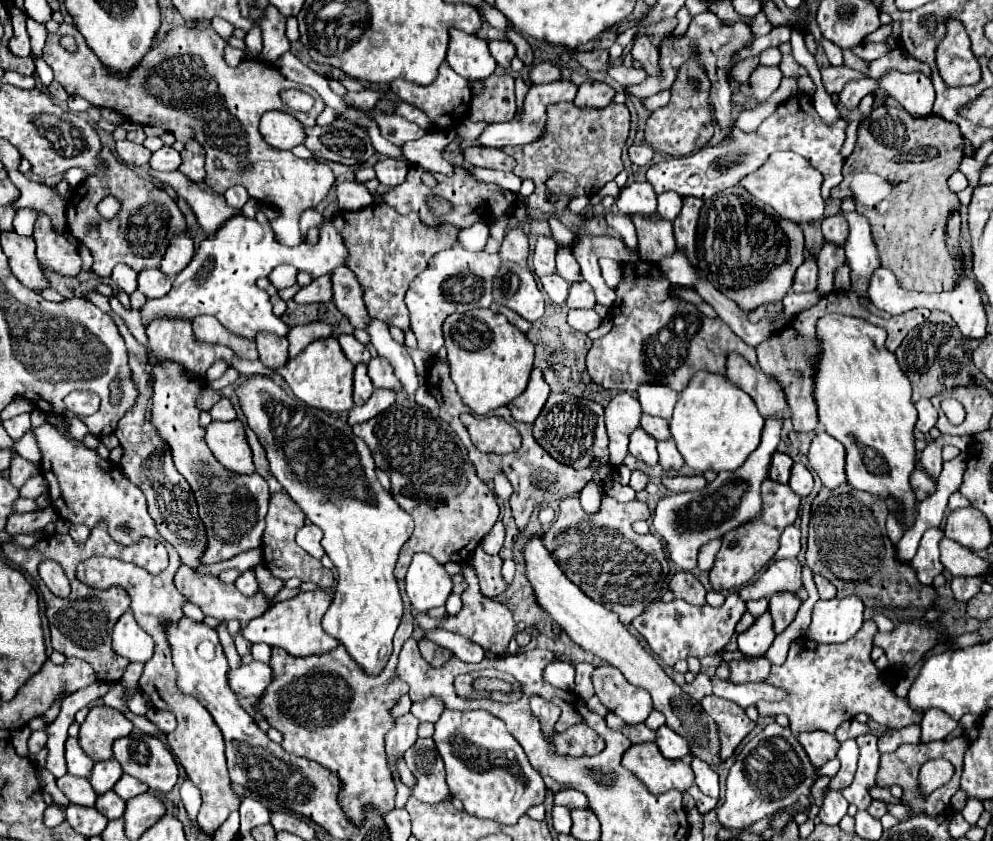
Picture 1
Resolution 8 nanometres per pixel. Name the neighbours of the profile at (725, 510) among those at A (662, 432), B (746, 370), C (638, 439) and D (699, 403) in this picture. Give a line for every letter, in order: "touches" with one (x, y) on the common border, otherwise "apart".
A: apart
B: touches (773, 416)
C: apart
D: touches (749, 454)

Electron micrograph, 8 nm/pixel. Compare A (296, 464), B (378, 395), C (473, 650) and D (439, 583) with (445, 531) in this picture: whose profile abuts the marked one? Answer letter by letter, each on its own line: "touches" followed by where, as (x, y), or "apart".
A: touches (408, 537)
B: touches (376, 415)
C: apart
D: touches (418, 553)

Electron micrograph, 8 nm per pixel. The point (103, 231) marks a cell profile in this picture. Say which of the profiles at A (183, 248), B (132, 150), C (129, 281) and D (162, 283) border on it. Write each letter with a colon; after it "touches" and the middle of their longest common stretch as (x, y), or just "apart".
A: touches (167, 246)
B: touches (123, 161)
C: touches (124, 264)
D: touches (148, 267)

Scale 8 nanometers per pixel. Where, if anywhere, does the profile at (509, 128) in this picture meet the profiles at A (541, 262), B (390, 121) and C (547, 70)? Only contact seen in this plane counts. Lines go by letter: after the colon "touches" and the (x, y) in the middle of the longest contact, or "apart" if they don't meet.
A: apart
B: apart
C: touches (547, 82)

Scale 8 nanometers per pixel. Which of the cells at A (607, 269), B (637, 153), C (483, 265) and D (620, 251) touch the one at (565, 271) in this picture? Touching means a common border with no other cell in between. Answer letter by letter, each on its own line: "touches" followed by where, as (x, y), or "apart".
A: apart
B: apart
C: apart
D: touches (577, 262)

